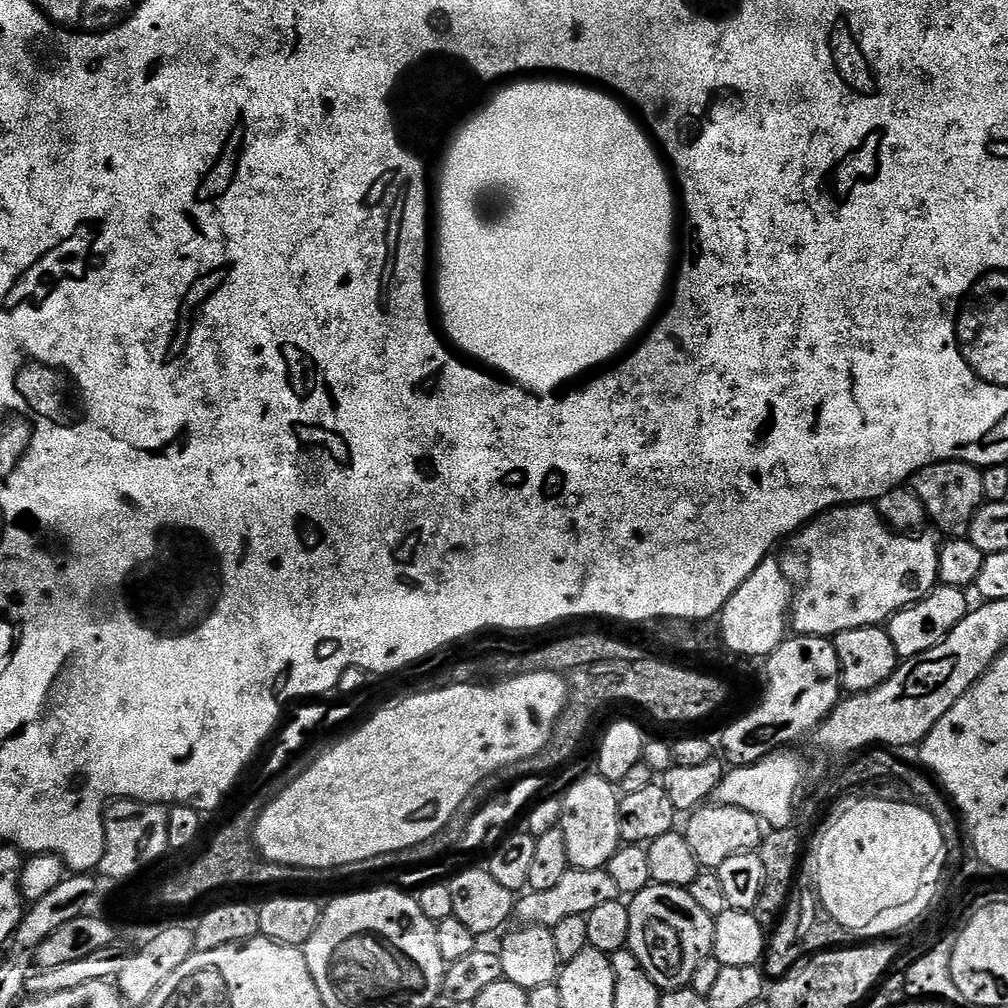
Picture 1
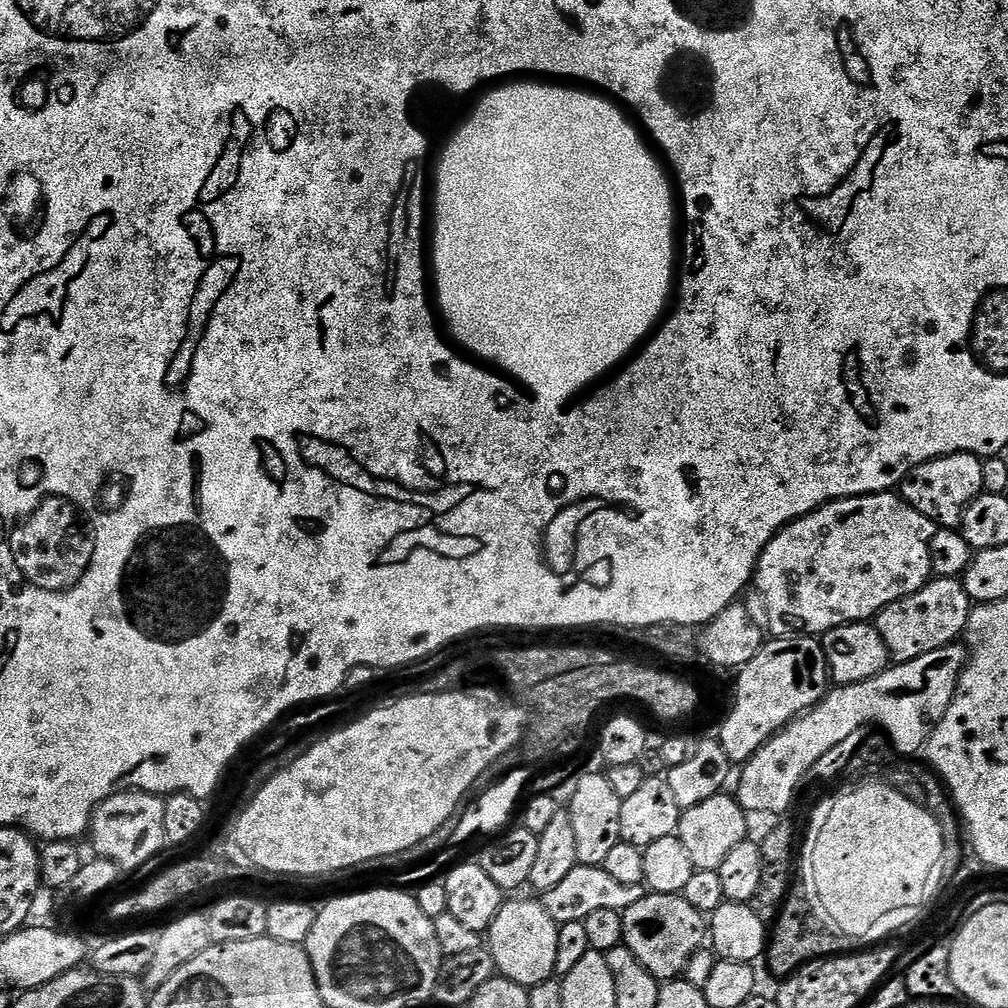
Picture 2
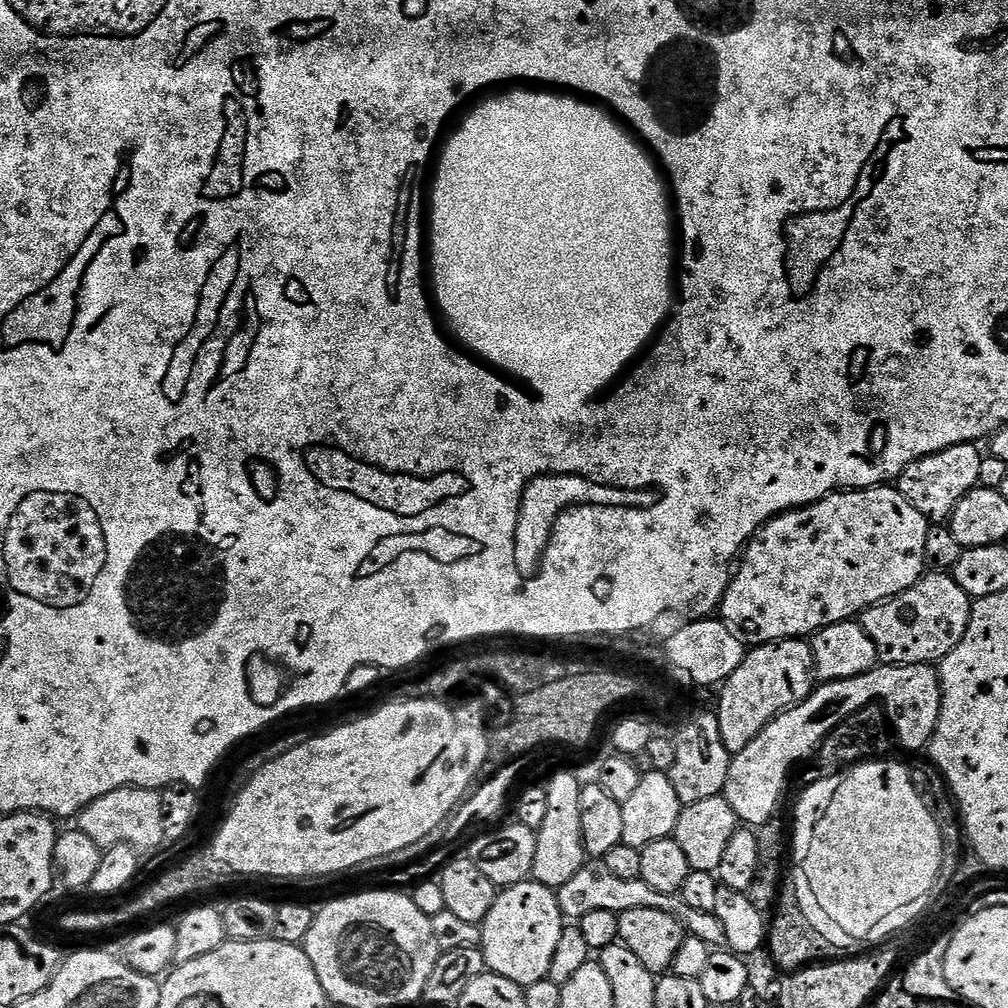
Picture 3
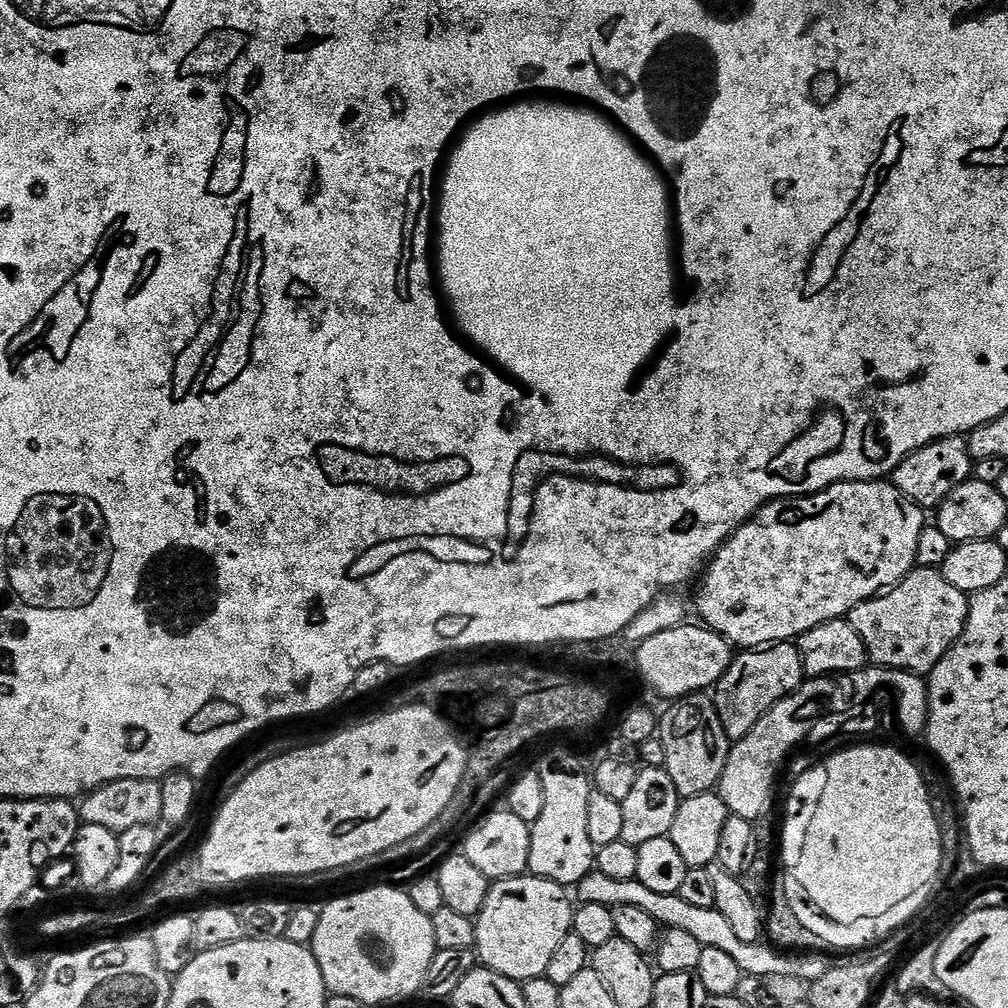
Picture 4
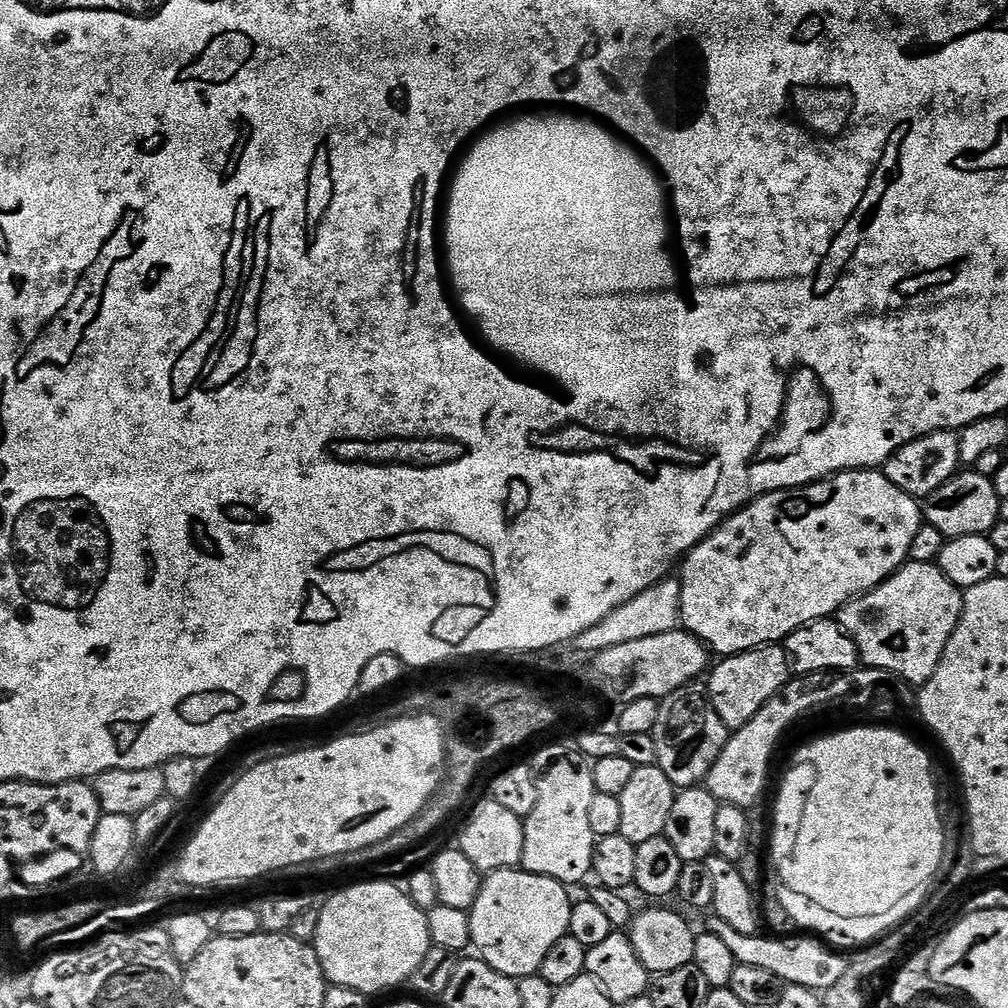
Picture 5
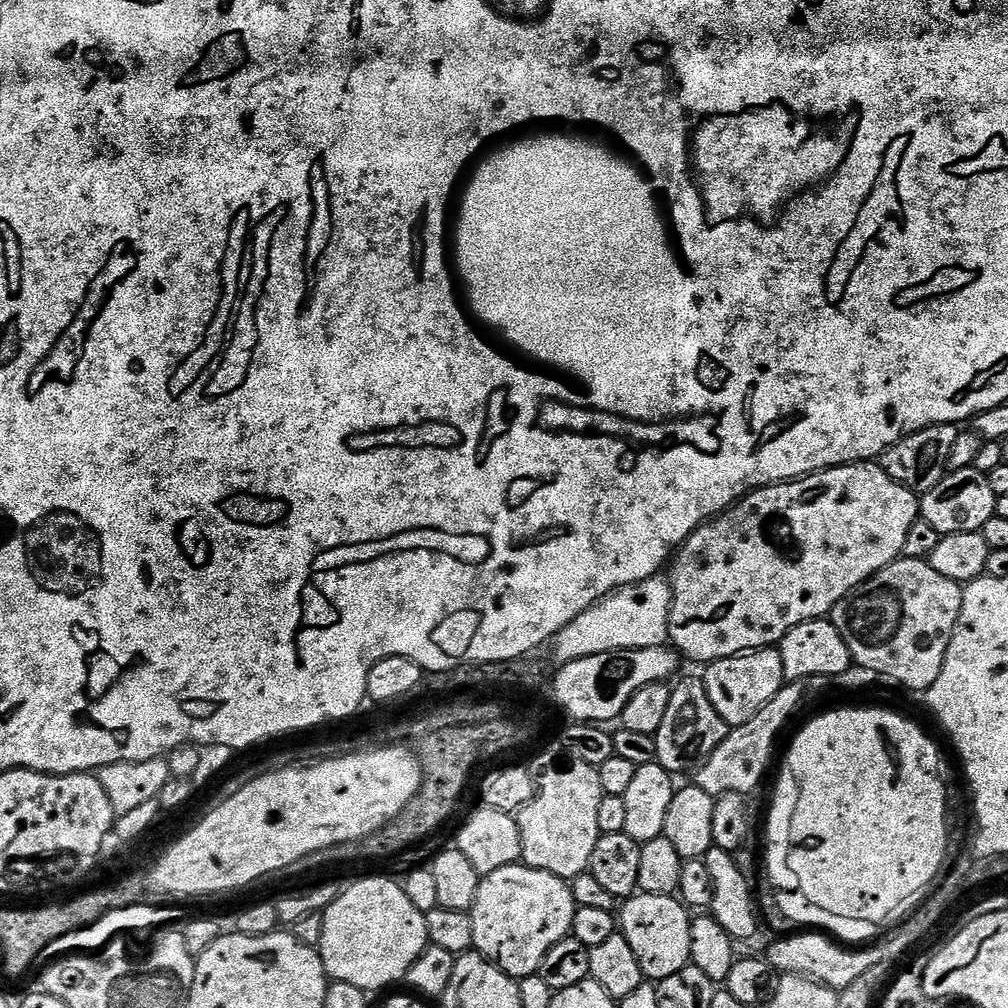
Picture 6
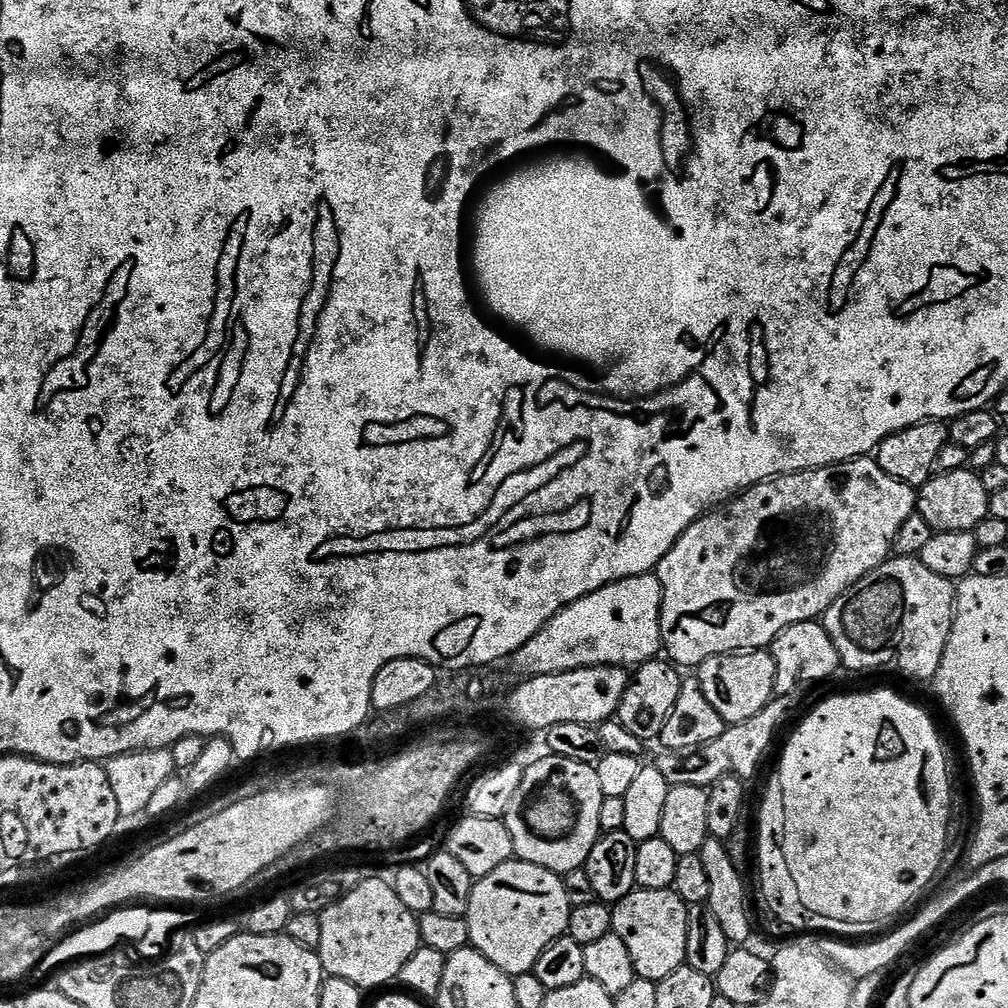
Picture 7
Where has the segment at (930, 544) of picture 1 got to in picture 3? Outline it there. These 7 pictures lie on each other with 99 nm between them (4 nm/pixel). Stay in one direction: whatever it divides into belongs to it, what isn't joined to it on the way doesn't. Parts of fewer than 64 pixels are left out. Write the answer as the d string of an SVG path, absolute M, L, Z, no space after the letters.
M896 486L837 490L814 504L784 512L748 541L720 602L719 615L737 633L753 636L760 644L808 638L826 626L859 617L867 608L910 590L925 575L929 527L927 518L902 498Z

